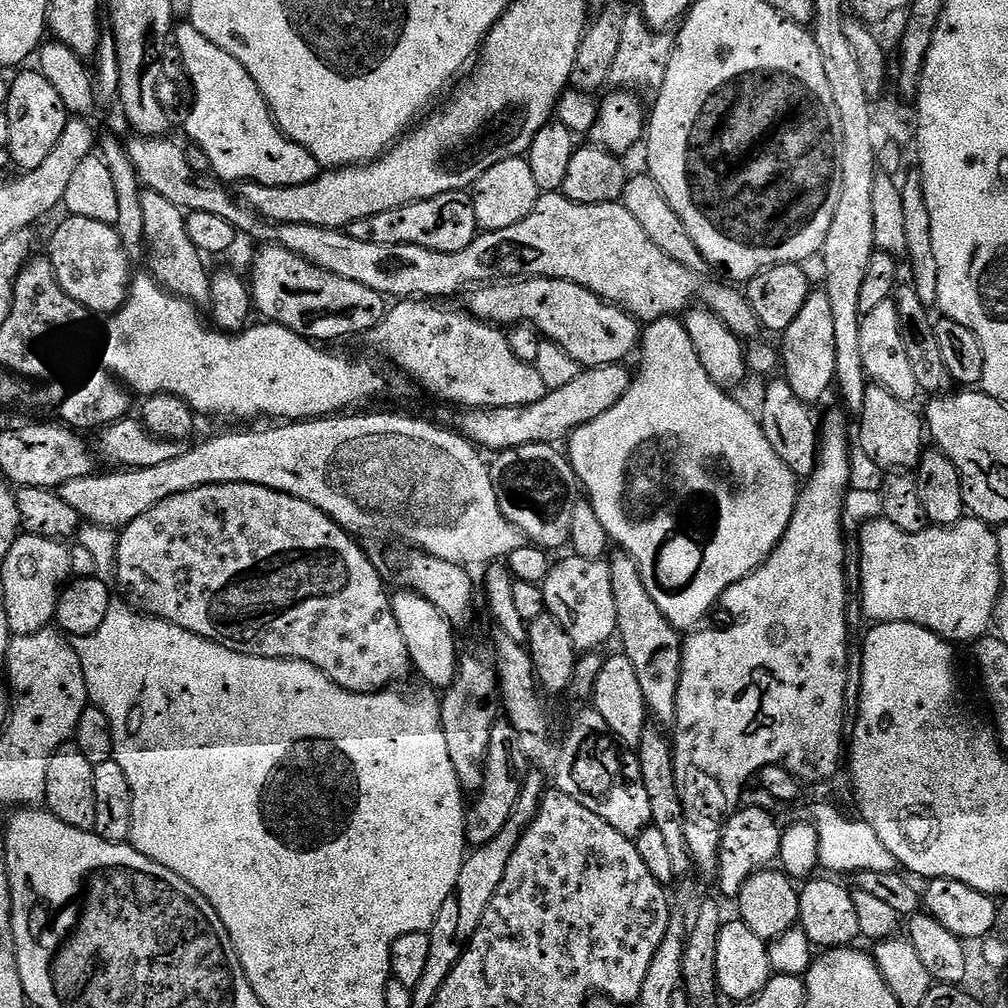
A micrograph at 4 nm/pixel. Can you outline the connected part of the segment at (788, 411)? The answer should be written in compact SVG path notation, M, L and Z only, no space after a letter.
M777 378L764 392L764 401L760 404L758 419L760 428L766 434L766 442L774 446L774 454L790 466L792 473L797 478L807 478L814 474L816 460L820 456L820 432L818 431L818 420L812 417L813 409L790 390L788 381Z

